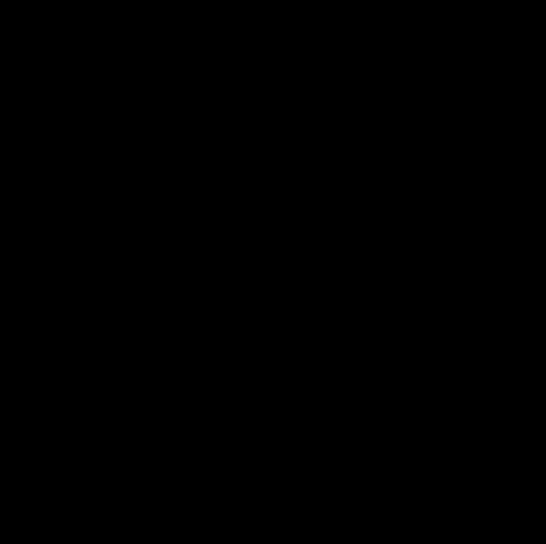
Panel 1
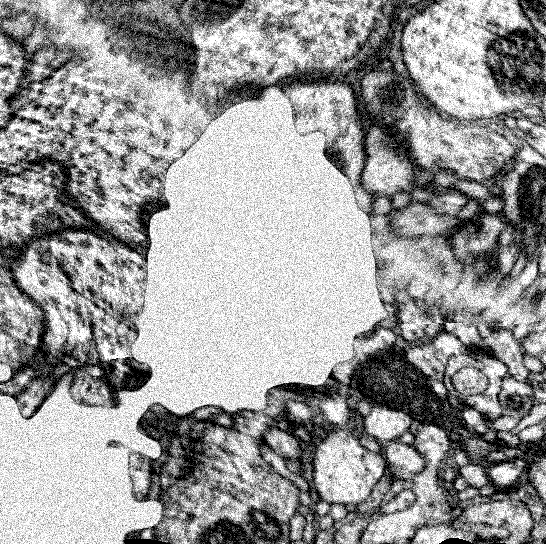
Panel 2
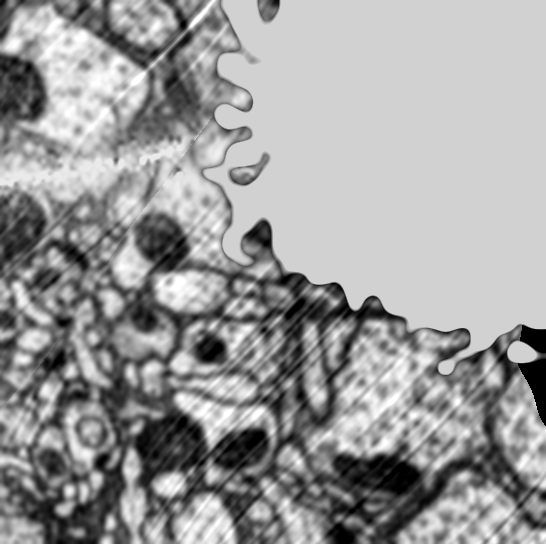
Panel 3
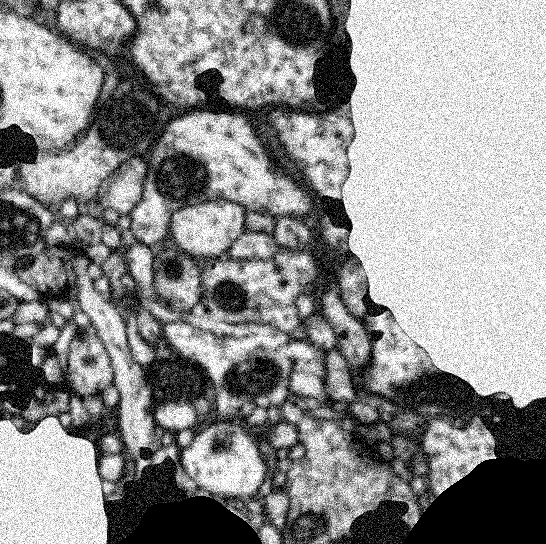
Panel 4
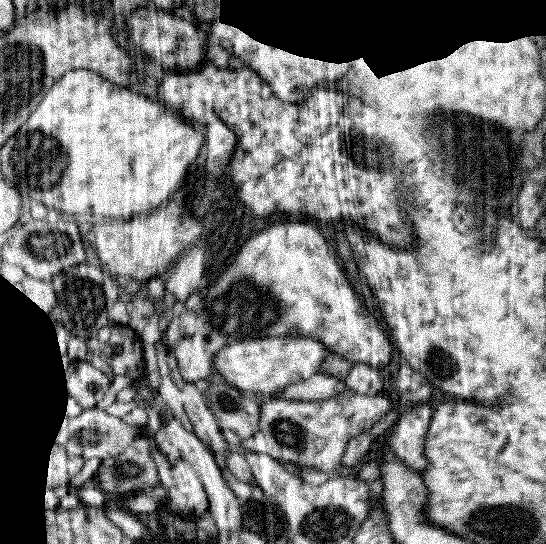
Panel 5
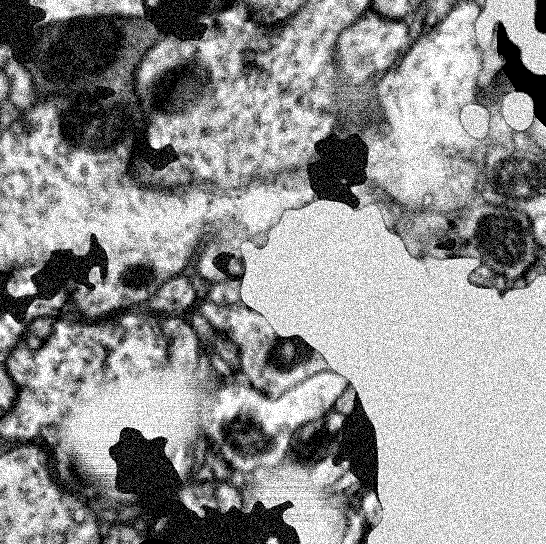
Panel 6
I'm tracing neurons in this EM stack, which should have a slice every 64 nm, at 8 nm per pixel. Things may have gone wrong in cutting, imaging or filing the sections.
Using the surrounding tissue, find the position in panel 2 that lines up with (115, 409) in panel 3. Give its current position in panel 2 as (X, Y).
(444, 360)

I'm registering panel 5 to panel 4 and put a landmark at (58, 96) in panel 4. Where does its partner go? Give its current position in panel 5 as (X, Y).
(142, 160)

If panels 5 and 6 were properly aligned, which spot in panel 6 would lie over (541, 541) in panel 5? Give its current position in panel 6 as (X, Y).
(71, 478)

